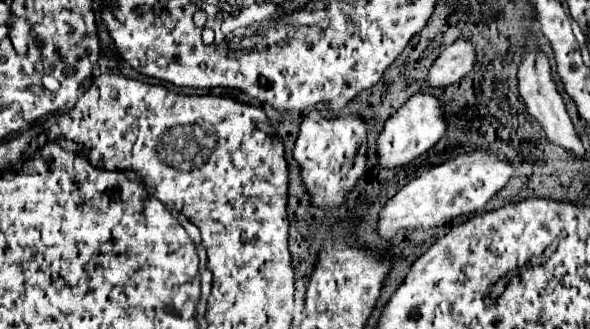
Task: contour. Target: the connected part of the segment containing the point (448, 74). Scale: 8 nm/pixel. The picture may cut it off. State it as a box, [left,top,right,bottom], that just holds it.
[425,39,475,87]

